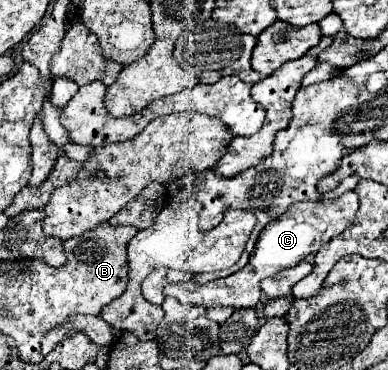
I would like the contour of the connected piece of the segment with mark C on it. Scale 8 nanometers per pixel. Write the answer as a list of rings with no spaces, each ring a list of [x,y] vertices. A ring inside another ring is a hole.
[[[354,191],[344,193],[340,199],[336,201],[302,201],[295,203],[278,219],[270,221],[254,247],[254,253],[250,255],[250,261],[246,263],[244,269],[236,271],[230,277],[224,279],[216,279],[204,285],[198,283],[178,283],[178,285],[168,285],[164,289],[164,295],[176,297],[180,303],[190,303],[190,305],[202,305],[204,309],[210,307],[254,307],[260,301],[262,289],[260,283],[266,277],[272,277],[284,269],[290,269],[294,265],[298,265],[300,261],[304,261],[308,255],[314,253],[314,235],[316,239],[324,233],[324,235],[340,235],[346,229],[350,229],[350,225],[354,223],[354,215],[358,211],[358,195]]]

